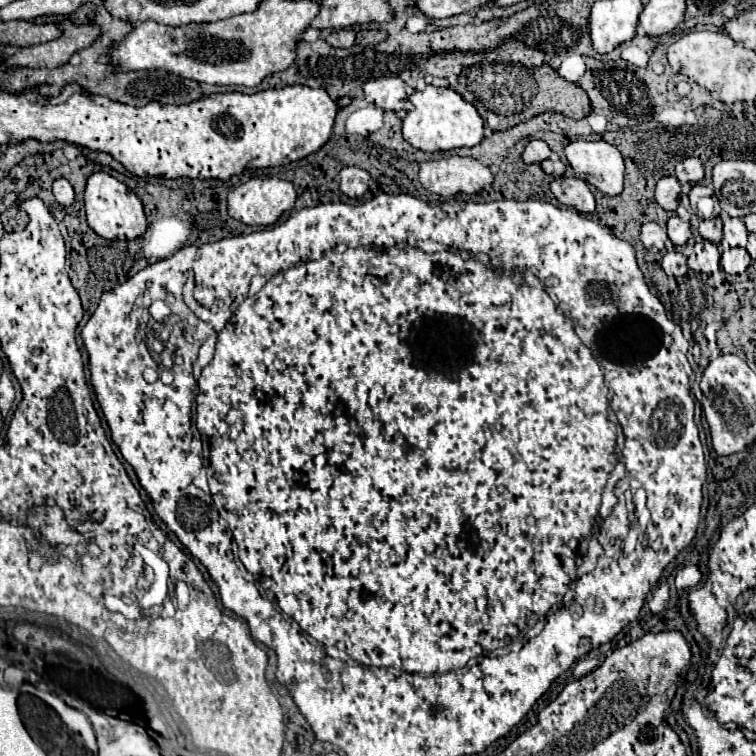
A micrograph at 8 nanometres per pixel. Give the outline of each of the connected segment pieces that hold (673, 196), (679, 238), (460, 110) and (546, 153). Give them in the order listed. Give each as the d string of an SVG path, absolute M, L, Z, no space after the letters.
M676 176L660 178L656 184L656 202L664 210L674 212L678 208L678 200L680 200L680 182L676 180Z
M670 216L668 218L668 236L670 240L676 244L676 246L682 246L686 244L690 238L692 238L692 230L690 230L690 224L680 220L680 216Z
M428 84L424 90L410 94L410 102L414 104L414 110L406 112L402 120L402 136L418 150L444 152L460 146L472 148L484 138L484 122L480 114L452 88L438 88Z
M532 138L532 140L526 144L524 152L522 152L522 160L524 160L526 164L534 164L534 162L542 162L542 160L550 158L550 154L552 154L552 150L548 148L548 144L546 144L544 140Z

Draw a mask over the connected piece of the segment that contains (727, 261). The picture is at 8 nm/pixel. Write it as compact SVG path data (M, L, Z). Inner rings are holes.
M735 247L722 252L722 268L730 275L744 273L752 263L752 259L747 250L742 247Z

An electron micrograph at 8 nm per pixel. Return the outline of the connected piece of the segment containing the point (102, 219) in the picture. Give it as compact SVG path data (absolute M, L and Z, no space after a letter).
M94 172L88 178L84 204L86 204L86 216L88 216L90 228L102 238L108 238L108 240L134 240L134 238L144 236L146 230L148 230L142 200L136 196L136 192L132 192L126 184L122 184L120 180L116 180L110 174Z

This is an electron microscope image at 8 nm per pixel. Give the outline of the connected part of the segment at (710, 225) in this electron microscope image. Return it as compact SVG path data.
M716 216L716 218L710 218L710 220L702 220L700 222L700 234L706 240L712 240L714 244L720 244L720 238L722 238L722 218Z

